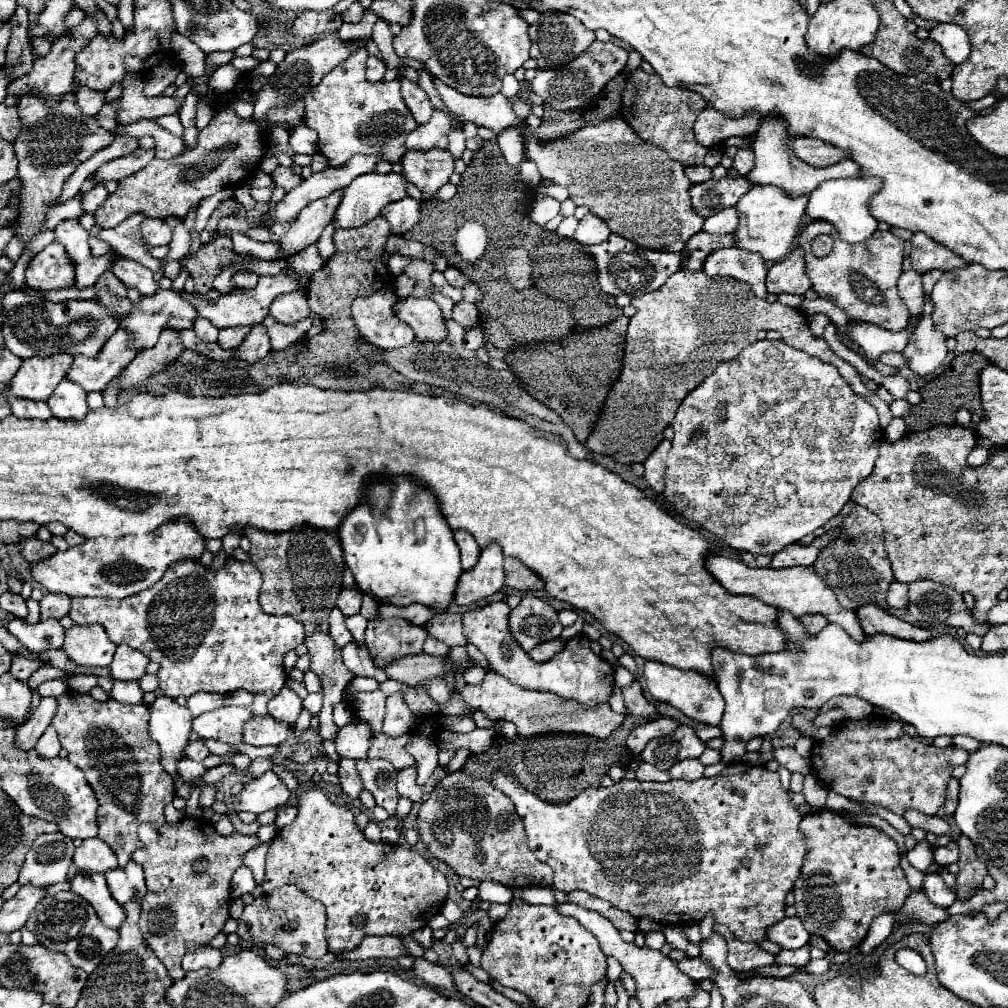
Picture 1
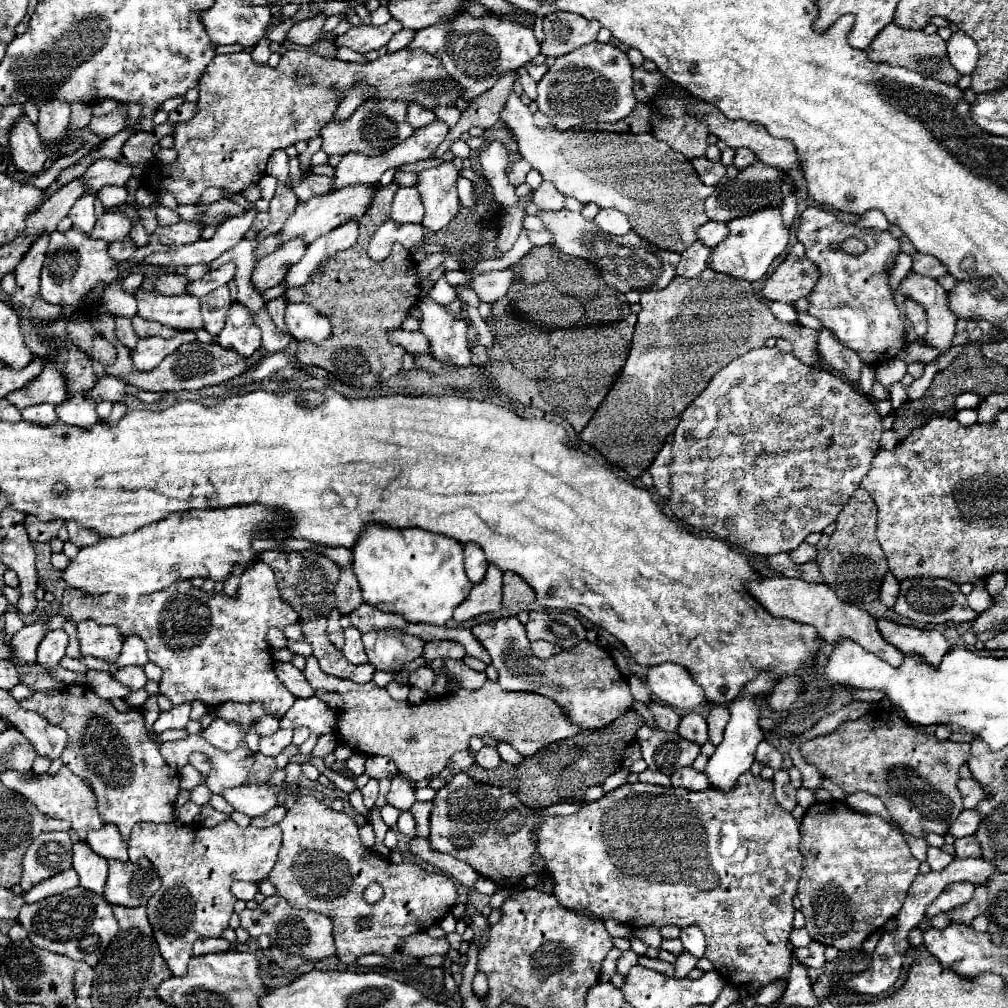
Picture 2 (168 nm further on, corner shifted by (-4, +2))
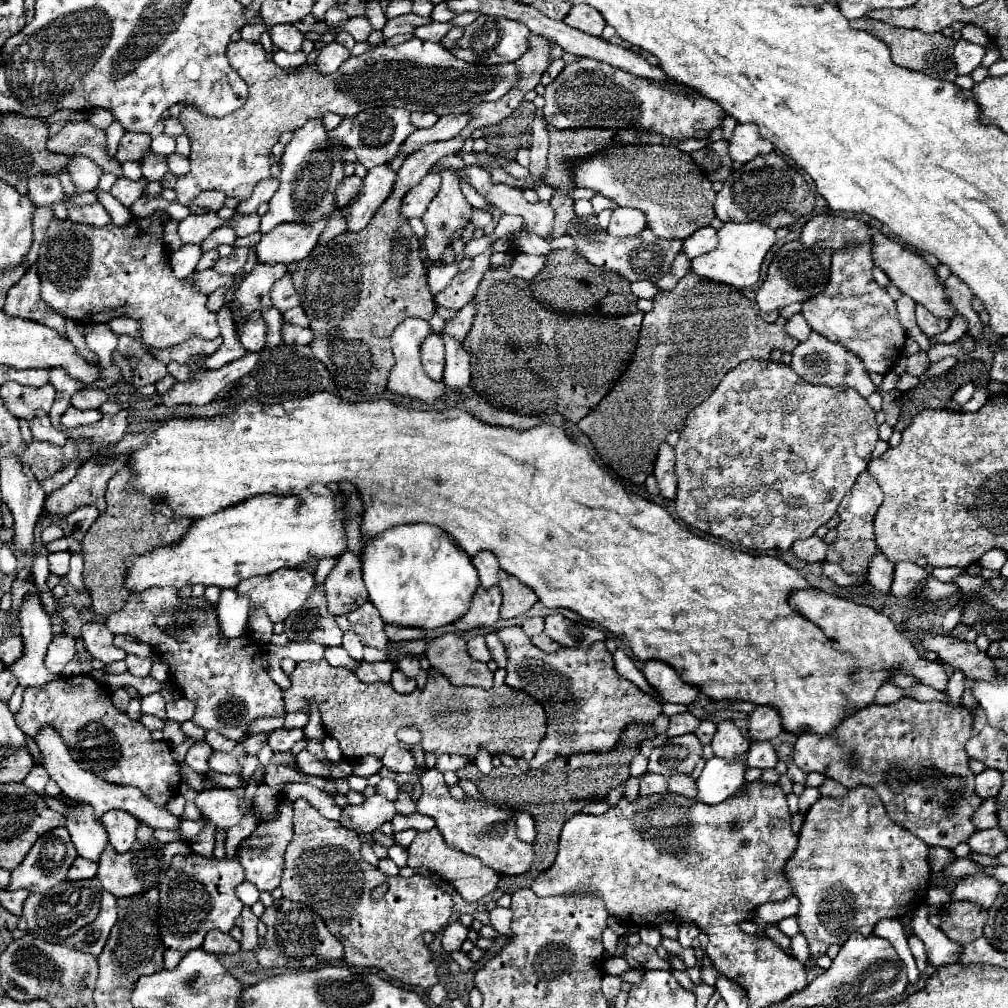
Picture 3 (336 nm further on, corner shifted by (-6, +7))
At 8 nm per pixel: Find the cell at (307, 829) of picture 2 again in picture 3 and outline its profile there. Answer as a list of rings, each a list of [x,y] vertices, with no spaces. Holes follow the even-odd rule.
[[[297,799],[293,803],[293,839],[285,851],[285,871],[281,879],[281,891],[285,899],[299,901],[309,905],[325,925],[331,935],[335,935],[345,947],[345,961],[353,967],[375,967],[385,971],[389,977],[421,987],[429,991],[439,983],[437,963],[433,961],[431,949],[423,941],[423,933],[439,933],[449,925],[453,913],[453,901],[447,891],[435,885],[429,877],[413,875],[409,879],[403,877],[387,877],[377,867],[361,861],[359,863],[359,837],[355,831],[341,827],[337,821],[329,821],[315,807],[309,807],[305,799]],[[379,885],[387,885],[387,893],[381,899],[373,899],[371,891]]]

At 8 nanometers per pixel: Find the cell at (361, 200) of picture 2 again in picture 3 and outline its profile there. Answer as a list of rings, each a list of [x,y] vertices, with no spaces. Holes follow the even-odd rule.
[[[329,217],[319,219],[313,225],[283,223],[283,225],[275,227],[271,233],[261,237],[259,247],[255,245],[255,255],[257,255],[259,263],[291,265],[291,263],[305,259],[317,245],[319,235],[323,233],[327,221],[329,221]]]

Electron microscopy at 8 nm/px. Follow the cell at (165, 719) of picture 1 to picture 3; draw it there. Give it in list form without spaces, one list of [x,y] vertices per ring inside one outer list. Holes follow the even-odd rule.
[[[181,697],[181,699],[177,699],[177,701],[171,701],[171,703],[165,705],[167,717],[173,719],[173,721],[177,721],[177,723],[183,723],[183,721],[191,719],[193,713],[195,713],[195,707],[197,707],[197,705],[195,705],[193,701],[185,699],[185,697]]]

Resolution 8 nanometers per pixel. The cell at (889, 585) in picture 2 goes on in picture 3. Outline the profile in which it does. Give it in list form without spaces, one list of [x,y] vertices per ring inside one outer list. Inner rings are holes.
[[[881,549],[875,551],[875,555],[869,561],[867,567],[867,581],[877,587],[883,593],[889,593],[891,589],[891,581],[893,581],[893,563],[889,563],[885,559],[885,555],[881,553]]]

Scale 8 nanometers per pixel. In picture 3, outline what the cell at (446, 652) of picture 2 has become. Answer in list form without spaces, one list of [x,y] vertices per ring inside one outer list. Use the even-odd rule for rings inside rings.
[[[473,637],[469,641],[469,655],[473,655],[473,659],[483,661],[483,663],[487,663],[491,659],[491,653],[489,653],[483,637]]]

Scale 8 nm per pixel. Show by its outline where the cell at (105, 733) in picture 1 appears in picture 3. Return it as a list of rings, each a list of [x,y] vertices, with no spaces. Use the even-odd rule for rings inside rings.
[[[89,675],[63,677],[41,689],[27,689],[15,721],[31,739],[43,727],[53,727],[63,737],[73,759],[81,763],[81,769],[93,771],[93,775],[109,783],[133,785],[157,805],[167,805],[179,791],[181,773],[171,755],[171,747],[165,741],[153,741],[141,721],[133,721],[115,709],[110,691]]]

